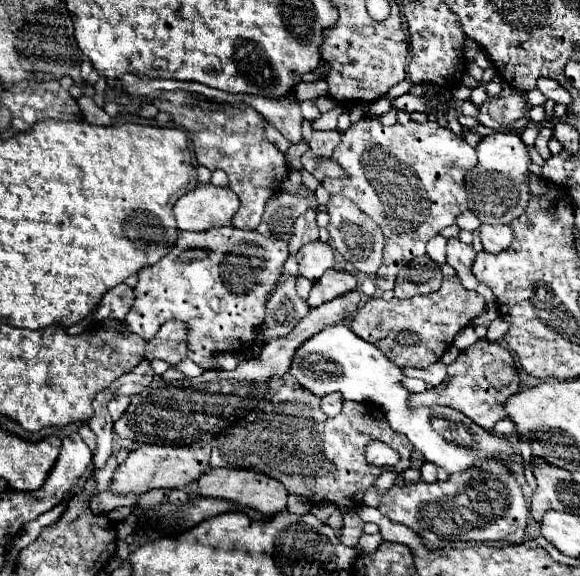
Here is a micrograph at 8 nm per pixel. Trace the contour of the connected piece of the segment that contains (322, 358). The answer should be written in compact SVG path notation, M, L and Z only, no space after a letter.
M345 324L327 326L319 334L303 342L295 352L289 374L303 388L311 390L317 396L341 392L345 400L373 402L385 408L383 412L391 428L405 434L415 450L425 456L427 462L443 468L447 474L461 474L463 470L471 470L471 466L479 466L479 462L485 462L487 458L499 458L499 462L503 462L503 456L509 460L509 466L523 466L523 460L515 456L513 442L507 436L497 436L489 430L479 428L465 414L443 406L409 408L409 392L401 386L401 368L395 366L373 344L355 336L355 332Z

